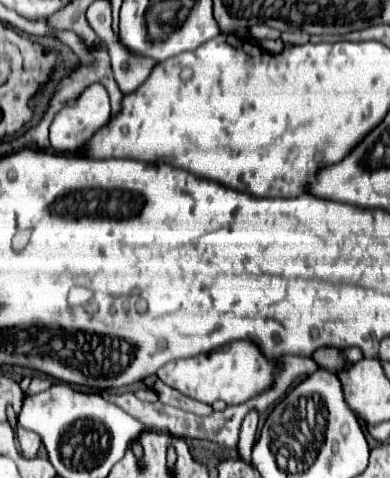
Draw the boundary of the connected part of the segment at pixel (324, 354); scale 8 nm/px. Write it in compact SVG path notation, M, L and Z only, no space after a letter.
M319 347L311 357L319 367L323 367L331 373L339 373L347 363L345 353L341 349L335 349L335 347Z

